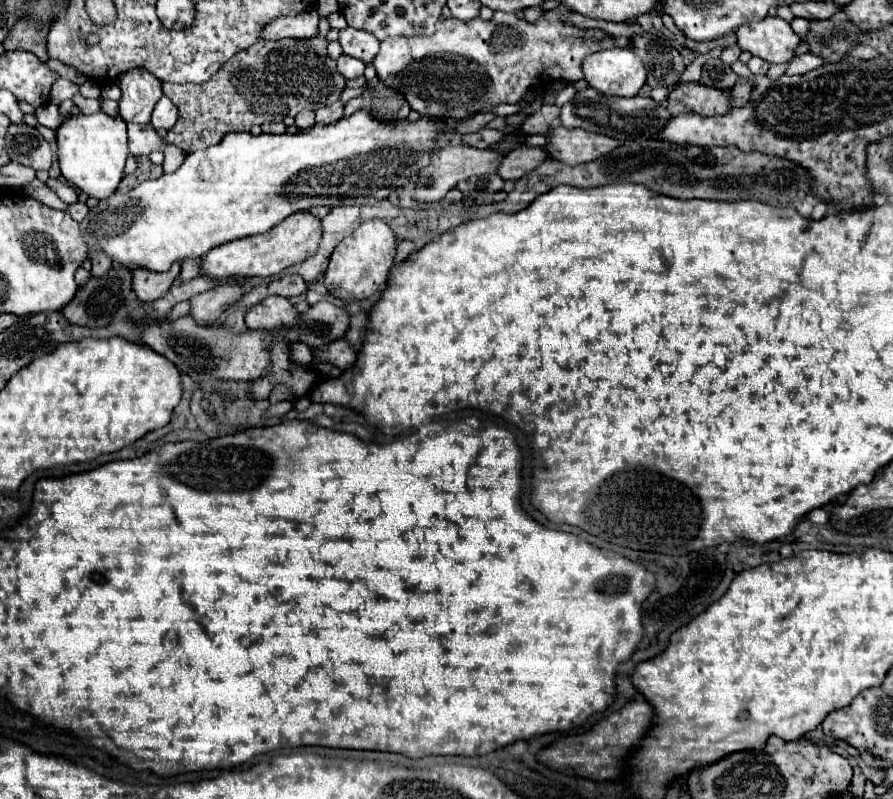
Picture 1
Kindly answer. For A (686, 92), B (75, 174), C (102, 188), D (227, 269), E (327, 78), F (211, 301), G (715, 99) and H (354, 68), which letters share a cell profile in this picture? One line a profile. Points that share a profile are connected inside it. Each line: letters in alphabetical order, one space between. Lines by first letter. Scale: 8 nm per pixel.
A G
B C
D
E
F
H

